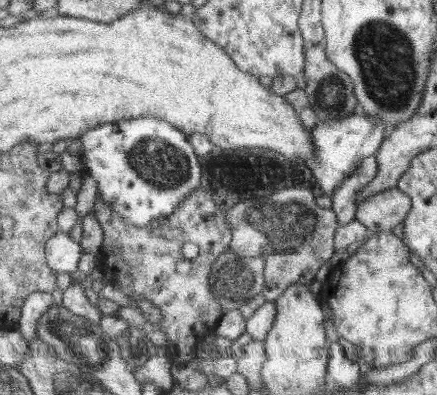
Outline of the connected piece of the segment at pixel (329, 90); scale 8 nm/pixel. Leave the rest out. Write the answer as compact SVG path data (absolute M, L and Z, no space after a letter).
M323 43L308 46L302 79L311 104L313 104L315 112L319 114L319 122L341 118L358 108L357 101L354 99L353 81L350 80L350 76L345 75L327 59Z

